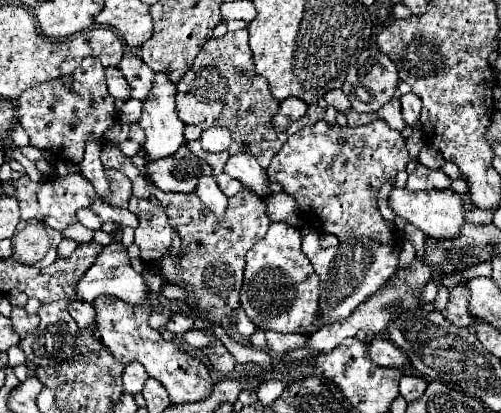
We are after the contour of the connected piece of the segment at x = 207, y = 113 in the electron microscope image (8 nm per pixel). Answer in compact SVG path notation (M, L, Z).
M248 29L228 31L224 37L208 39L200 49L194 65L178 81L176 113L184 125L198 125L202 129L220 125L230 129L232 141L246 145L244 151L254 155L262 167L268 167L288 136L306 124L323 120L326 110L318 105L310 105L306 116L291 123L284 134L278 135L270 123L274 111L278 111L278 101L270 95L270 91L266 91L266 81L252 73L254 59L248 47Z

